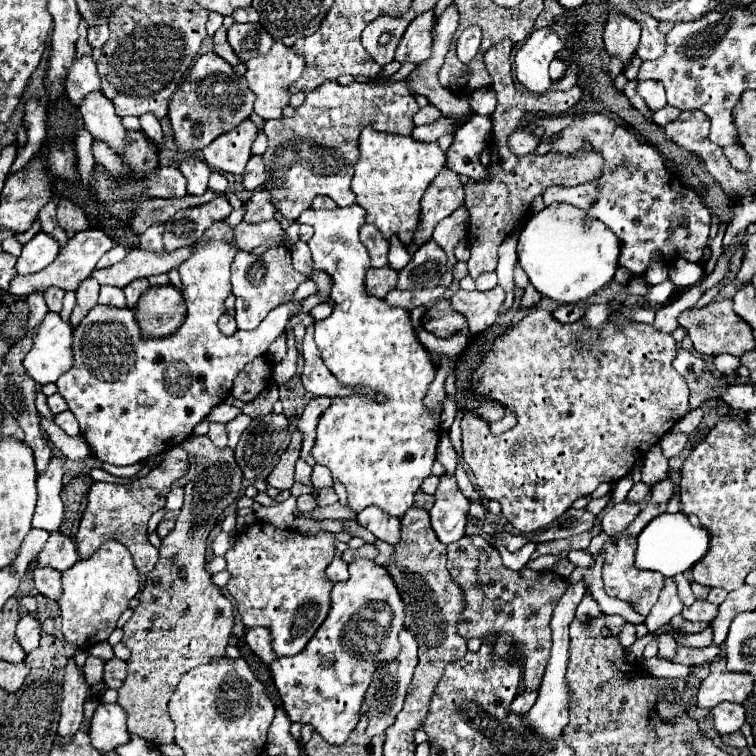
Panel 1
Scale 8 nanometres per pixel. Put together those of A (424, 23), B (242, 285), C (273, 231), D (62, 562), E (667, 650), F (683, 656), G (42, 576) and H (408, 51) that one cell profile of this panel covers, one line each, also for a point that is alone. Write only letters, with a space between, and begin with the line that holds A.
A H
B
C
D
E
F
G

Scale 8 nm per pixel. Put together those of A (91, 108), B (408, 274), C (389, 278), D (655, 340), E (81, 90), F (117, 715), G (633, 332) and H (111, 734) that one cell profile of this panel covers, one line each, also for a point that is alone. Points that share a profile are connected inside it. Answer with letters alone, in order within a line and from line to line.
A
B
C
D G
E
F H

